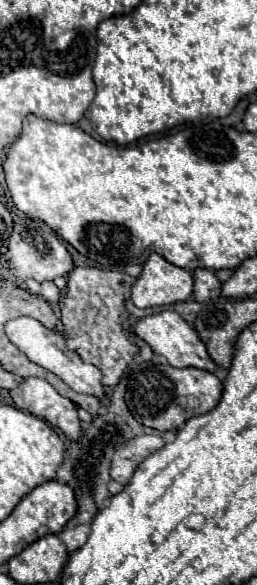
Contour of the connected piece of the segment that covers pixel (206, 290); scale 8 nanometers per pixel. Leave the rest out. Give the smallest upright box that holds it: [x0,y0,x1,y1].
[193,269,221,303]

